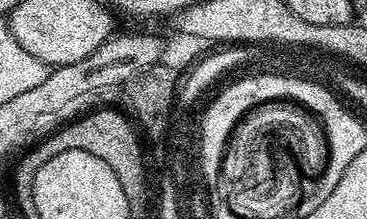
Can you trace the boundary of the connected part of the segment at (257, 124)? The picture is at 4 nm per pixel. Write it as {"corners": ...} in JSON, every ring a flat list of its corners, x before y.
{"corners":[[258,100,252,106,248,106,246,110,242,110,242,116,236,124,236,128,231,128,228,132,225,154,222,157,221,170,219,178,232,178,232,176,240,176,242,170,248,170,250,166,250,152,248,152,248,144,250,140,258,134,264,132,268,128,276,128,278,130,302,130,302,148,306,152,308,162,304,164,306,168,302,168,306,172,308,178,319,180,323,184,326,173,329,171,330,161,333,158,333,146,330,143,329,126,326,122,320,120,320,116,316,114,316,110,310,107,309,103,302,102,298,104,298,100]]}

